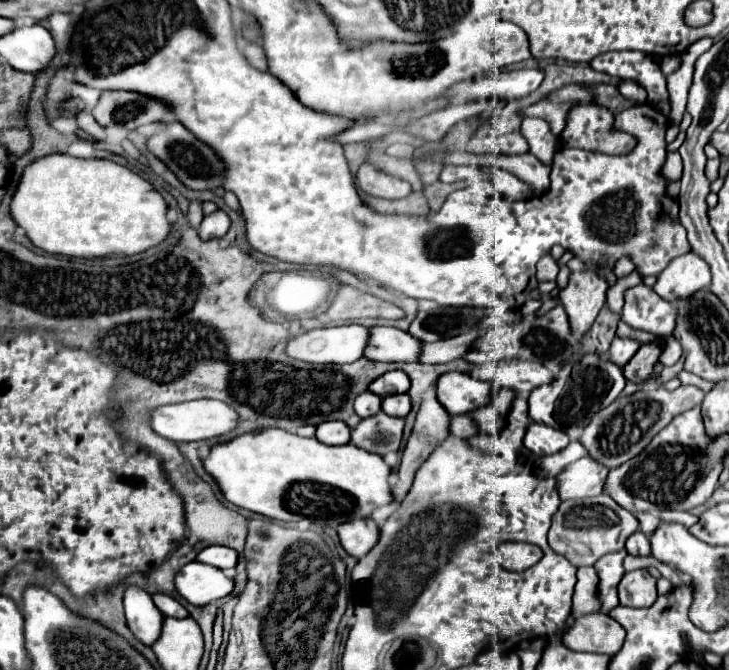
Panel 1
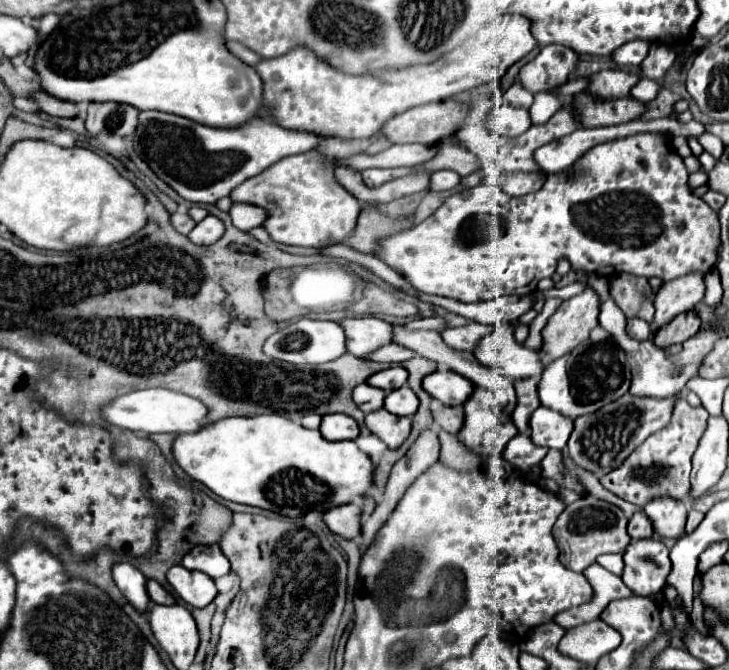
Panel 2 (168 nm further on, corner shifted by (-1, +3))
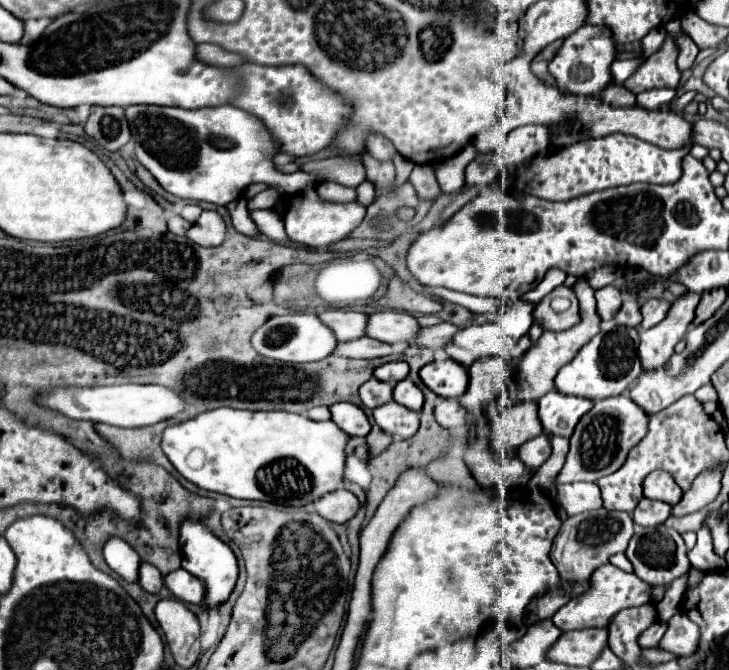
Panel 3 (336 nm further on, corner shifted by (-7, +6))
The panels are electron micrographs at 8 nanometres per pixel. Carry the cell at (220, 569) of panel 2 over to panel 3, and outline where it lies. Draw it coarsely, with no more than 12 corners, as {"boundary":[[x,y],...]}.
{"boundary":[[202,522],[180,526],[182,568],[206,584],[204,604],[234,590],[234,552]]}

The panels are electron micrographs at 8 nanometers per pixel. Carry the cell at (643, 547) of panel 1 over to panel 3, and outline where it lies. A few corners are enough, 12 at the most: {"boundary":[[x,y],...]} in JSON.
{"boundary":[[642,498],[634,510],[640,526],[658,526],[670,504]]}

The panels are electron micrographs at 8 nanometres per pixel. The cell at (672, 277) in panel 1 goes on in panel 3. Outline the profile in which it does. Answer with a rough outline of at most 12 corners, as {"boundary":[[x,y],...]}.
{"boundary":[[700,294],[676,298],[666,318],[642,330],[642,368],[672,356],[694,318]]}

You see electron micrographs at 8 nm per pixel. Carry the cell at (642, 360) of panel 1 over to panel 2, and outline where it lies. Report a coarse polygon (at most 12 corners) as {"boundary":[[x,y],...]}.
{"boundary":[[696,311],[678,315],[656,333],[660,347],[684,343],[698,333],[702,319]]}

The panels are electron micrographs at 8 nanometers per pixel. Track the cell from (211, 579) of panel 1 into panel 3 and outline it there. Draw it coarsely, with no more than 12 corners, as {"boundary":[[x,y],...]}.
{"boundary":[[184,568],[170,572],[164,586],[176,598],[202,604],[206,586]]}

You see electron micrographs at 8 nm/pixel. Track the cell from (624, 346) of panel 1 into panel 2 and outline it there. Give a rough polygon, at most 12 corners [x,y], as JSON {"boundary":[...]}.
{"boundary":[[628,319],[628,333],[636,339],[650,337],[644,319]]}

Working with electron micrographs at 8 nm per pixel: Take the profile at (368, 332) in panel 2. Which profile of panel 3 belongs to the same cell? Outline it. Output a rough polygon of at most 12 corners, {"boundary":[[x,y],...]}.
{"boundary":[[326,310],[338,342],[366,336],[368,316],[352,310]]}

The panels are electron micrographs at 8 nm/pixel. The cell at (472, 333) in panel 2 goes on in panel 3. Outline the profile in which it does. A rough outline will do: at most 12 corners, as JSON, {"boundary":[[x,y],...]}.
{"boundary":[[442,322],[424,328],[424,346],[444,348],[460,328]]}

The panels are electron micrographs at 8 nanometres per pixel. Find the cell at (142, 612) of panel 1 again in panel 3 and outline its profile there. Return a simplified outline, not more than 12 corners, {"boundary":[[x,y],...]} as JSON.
{"boundary":[[122,538],[104,544],[106,564],[126,582],[138,582],[140,556]]}

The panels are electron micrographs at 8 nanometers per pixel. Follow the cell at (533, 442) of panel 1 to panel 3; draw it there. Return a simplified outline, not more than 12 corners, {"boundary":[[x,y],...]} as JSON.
{"boundary":[[552,390],[538,400],[542,428],[570,438],[592,400]]}

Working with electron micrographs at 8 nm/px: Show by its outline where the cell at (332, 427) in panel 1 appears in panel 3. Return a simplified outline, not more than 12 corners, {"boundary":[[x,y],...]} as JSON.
{"boundary":[[350,402],[330,406],[332,422],[348,436],[366,436],[370,422]]}

